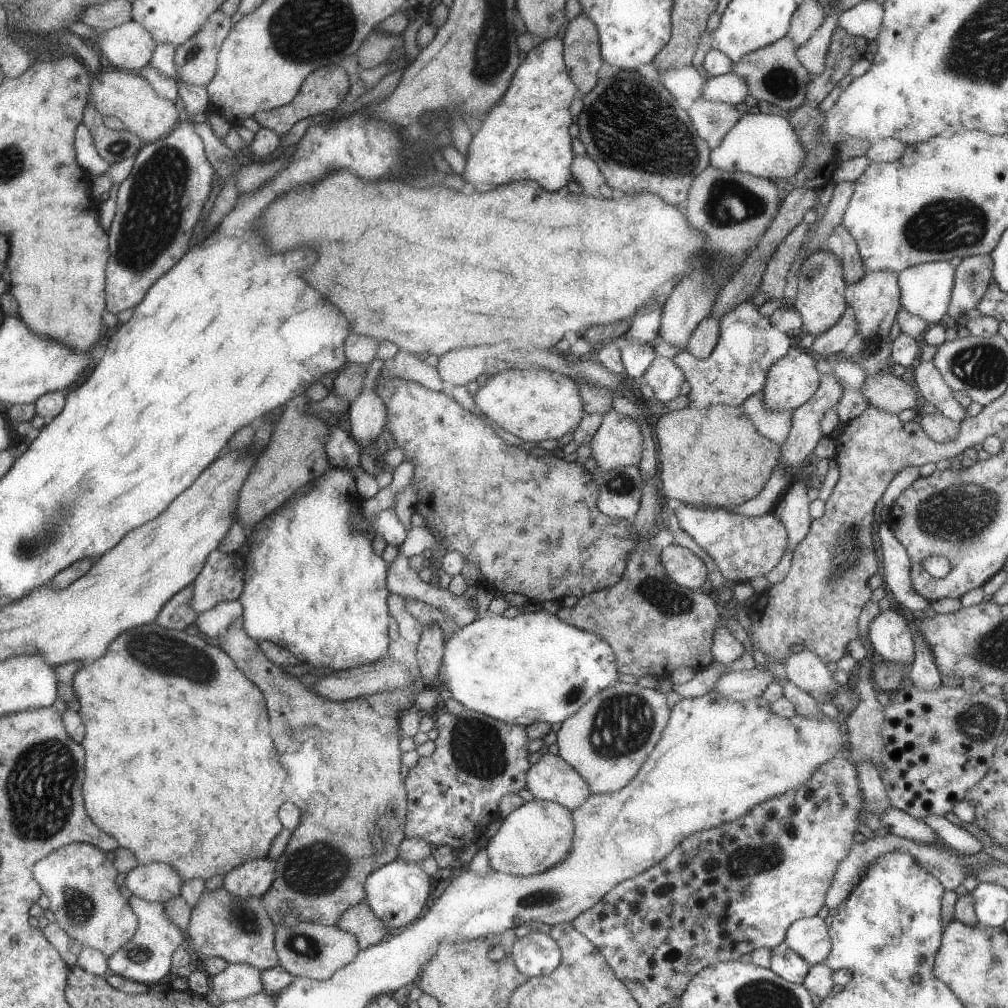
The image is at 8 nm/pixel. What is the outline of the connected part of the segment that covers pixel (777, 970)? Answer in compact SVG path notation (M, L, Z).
M781 942L771 949L769 969L786 981L801 985L808 974L810 964L795 954L793 950L789 950L784 942Z

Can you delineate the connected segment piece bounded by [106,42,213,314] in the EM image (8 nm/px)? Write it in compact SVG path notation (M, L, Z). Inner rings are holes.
M156 44L149 59L159 74L171 78L177 87L177 94L183 102L185 118L165 138L144 143L136 152L129 176L121 182L116 196L117 216L110 226L110 247L112 257L107 265L108 285L106 310L119 314L125 308L140 304L148 289L185 254L201 206L207 198L213 170L204 153L204 142L193 132L193 116L208 109L208 91L205 86L185 84L173 64L173 44Z

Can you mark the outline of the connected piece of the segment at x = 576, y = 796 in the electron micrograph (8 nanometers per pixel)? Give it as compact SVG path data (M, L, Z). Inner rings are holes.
M546 753L531 765L527 772L527 790L532 798L553 801L567 810L575 810L590 795L583 776L559 755Z

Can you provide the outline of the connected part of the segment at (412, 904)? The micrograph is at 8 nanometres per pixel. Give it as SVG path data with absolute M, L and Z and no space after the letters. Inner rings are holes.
M395 859L380 866L364 882L363 902L371 908L371 912L381 920L387 932L397 932L409 923L415 921L425 910L423 904L429 894L429 878L423 872L420 864L401 862Z

